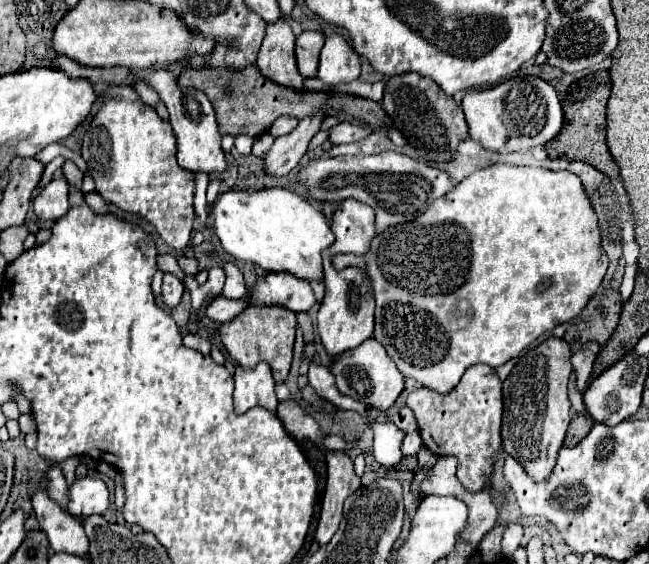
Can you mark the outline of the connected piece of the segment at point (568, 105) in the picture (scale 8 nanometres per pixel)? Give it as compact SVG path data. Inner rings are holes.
M597 70L575 82L563 100L565 130L561 130L561 134L549 146L545 146L545 150L551 158L581 160L591 164L599 172L607 174L611 180L619 180L619 166L615 164L605 142L605 106L609 94L611 94L611 76L607 70Z

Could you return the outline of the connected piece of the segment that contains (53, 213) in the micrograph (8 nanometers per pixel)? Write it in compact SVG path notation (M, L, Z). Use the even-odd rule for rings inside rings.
M59 178L53 180L35 200L33 210L39 220L59 220L67 214L69 202L67 202L67 180Z

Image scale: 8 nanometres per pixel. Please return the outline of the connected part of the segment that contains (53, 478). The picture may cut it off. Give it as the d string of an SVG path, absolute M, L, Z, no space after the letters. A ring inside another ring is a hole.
M53 466L49 472L47 472L47 490L51 494L51 498L63 508L67 510L67 482L65 482L65 476L63 476L63 470L61 466Z

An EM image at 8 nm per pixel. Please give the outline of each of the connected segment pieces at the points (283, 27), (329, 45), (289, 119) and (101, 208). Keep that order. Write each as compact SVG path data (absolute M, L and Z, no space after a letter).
M279 18L277 22L271 22L267 24L267 30L265 30L265 38L263 38L263 44L261 44L261 50L259 50L259 56L257 56L257 68L261 74L265 74L265 78L281 84L281 86L297 86L299 90L303 86L303 76L297 72L297 64L295 64L295 54L293 54L293 42L295 42L295 34L289 26L289 22L285 18Z
M329 36L319 54L317 78L327 86L337 86L357 80L359 72L361 64L355 50L347 46L347 42L341 36Z
M281 116L274 122L268 132L277 138L292 132L298 123L298 120L292 116Z
M85 192L83 198L85 198L85 204L89 204L89 208L93 208L95 212L109 212L105 200L97 192Z

